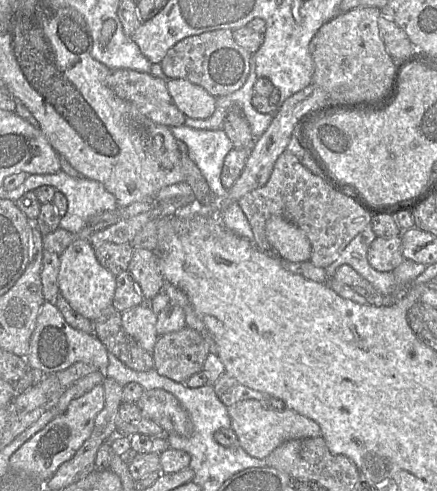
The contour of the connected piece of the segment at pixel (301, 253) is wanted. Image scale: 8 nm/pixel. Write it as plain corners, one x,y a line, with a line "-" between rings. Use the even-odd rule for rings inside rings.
280,215
271,216
265,225
266,238
274,253
290,262
309,261
311,243
305,232

